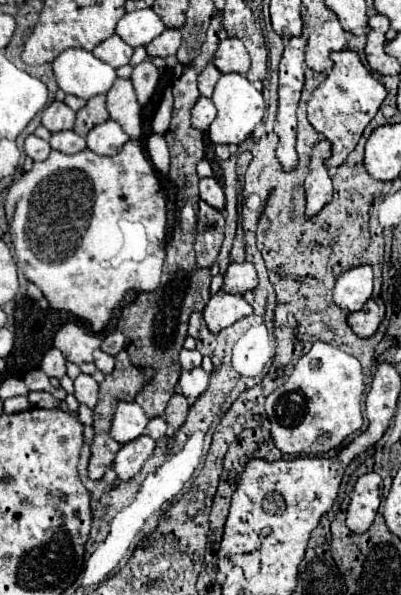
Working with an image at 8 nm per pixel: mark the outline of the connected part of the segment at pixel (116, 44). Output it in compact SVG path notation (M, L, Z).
M112 35L110 39L102 41L98 47L94 47L94 57L98 57L100 61L112 65L114 69L126 65L134 53L134 49L130 45L126 45L118 35Z

